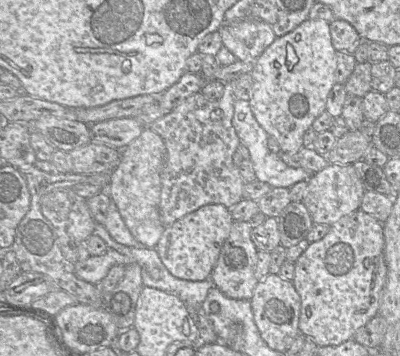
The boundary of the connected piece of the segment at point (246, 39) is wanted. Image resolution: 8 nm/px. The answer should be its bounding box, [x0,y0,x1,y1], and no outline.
[218,20,277,61]

